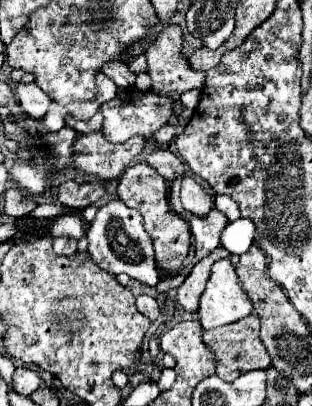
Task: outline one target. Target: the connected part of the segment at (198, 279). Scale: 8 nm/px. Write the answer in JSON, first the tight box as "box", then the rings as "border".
{"box":[176,247,230,313],"border":[[[218,247],[214,253],[210,253],[208,257],[204,257],[202,261],[198,261],[190,275],[184,279],[184,283],[176,289],[176,301],[184,307],[184,311],[190,311],[194,313],[198,309],[198,299],[204,291],[204,285],[206,285],[206,279],[210,275],[210,269],[212,265],[218,261],[218,259],[224,259],[228,257],[230,253],[224,249],[224,247]]]}

